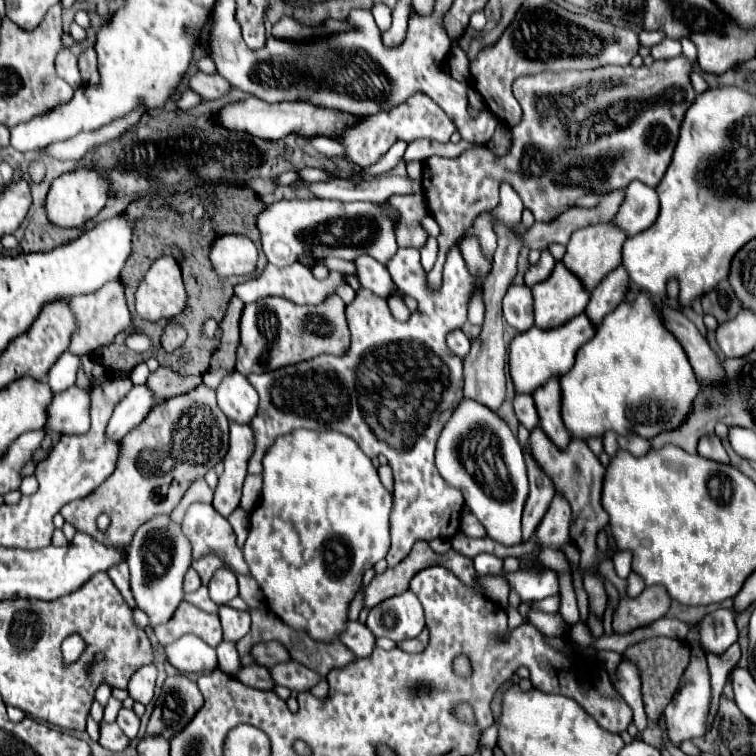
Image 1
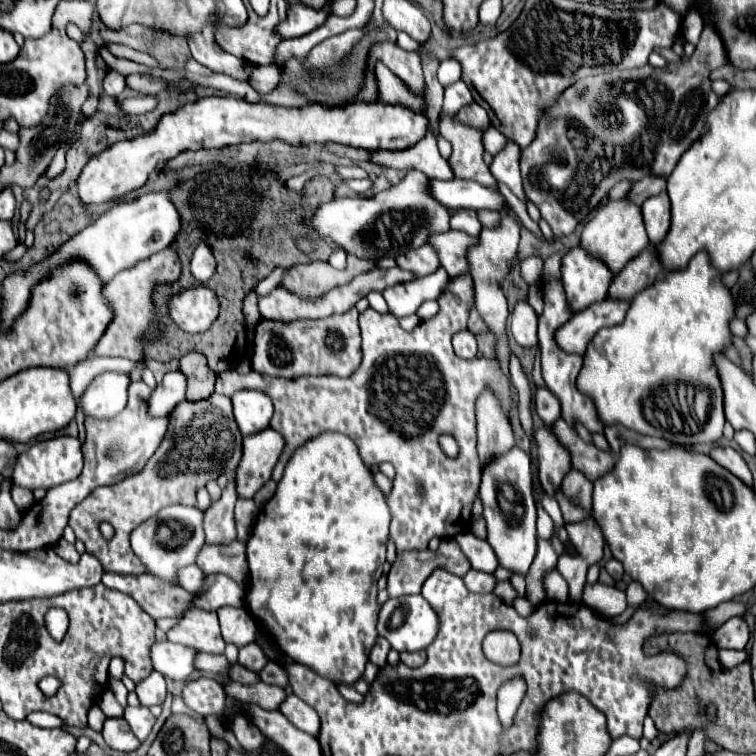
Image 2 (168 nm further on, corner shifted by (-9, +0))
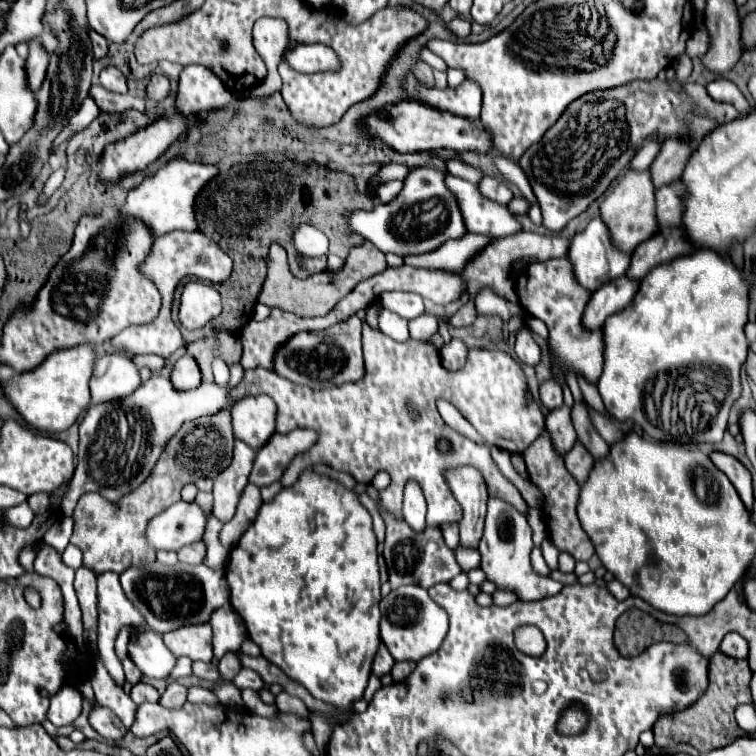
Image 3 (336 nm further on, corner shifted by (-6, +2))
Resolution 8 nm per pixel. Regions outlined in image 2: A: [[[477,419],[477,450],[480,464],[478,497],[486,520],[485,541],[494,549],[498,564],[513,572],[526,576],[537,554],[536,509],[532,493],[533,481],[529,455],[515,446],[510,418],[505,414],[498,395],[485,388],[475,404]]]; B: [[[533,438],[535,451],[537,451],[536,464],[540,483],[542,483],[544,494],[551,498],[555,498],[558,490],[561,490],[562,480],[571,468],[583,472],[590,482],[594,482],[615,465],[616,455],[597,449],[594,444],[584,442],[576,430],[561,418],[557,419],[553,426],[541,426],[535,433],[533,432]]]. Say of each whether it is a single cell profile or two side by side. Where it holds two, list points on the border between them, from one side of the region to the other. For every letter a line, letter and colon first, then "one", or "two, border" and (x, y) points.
A: two, border (515, 446), (512, 446), (504, 453), (497, 454), (480, 467)
B: two, border (553, 426), (553, 434), (569, 454), (571, 467)

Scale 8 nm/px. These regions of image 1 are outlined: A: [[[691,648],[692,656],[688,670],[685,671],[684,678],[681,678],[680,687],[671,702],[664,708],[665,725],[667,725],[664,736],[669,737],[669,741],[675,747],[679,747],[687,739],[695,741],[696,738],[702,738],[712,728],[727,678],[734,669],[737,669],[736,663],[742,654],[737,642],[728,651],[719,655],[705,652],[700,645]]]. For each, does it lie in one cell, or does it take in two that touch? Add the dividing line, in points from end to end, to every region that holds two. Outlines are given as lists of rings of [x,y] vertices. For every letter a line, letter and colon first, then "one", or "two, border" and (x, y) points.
A: two, border (705, 652), (711, 689), (704, 723), (706, 731)

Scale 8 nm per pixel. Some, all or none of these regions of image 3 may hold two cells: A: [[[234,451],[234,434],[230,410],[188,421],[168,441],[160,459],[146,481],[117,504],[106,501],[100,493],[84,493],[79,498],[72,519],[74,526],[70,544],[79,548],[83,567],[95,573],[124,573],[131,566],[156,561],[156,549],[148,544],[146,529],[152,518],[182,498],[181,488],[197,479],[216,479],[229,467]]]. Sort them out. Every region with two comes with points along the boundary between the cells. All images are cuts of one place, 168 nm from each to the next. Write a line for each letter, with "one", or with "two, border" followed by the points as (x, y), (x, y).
A: one

